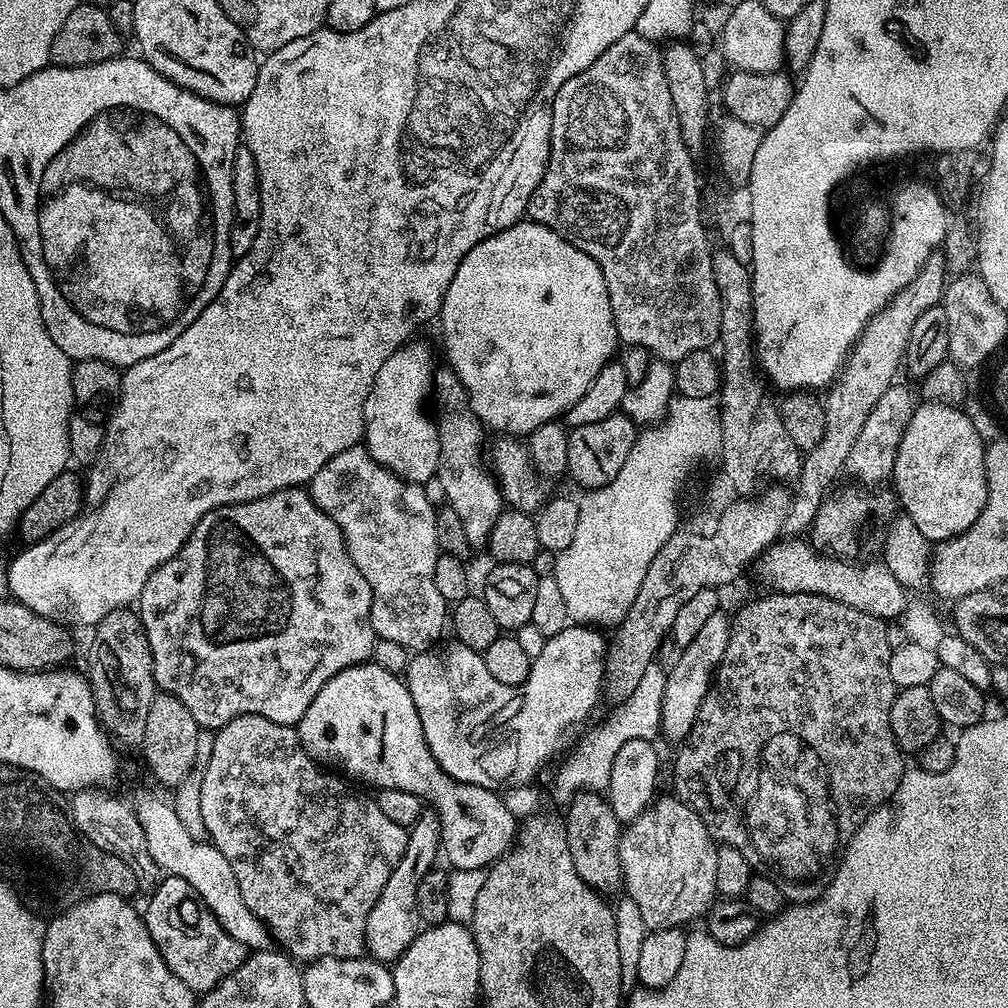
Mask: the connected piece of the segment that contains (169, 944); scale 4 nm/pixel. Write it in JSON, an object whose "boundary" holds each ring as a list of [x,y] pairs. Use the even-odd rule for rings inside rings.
{"boundary":[[[168,874],[163,878],[165,880],[153,890],[148,905],[142,908],[144,925],[150,930],[150,938],[154,946],[158,946],[158,954],[162,954],[168,969],[182,978],[182,982],[186,982],[193,992],[209,992],[215,984],[242,966],[242,962],[250,955],[249,949],[232,938],[219,924],[215,914],[204,906],[198,908],[195,920],[182,920],[181,907],[184,902],[193,899],[192,888],[180,877]]]}

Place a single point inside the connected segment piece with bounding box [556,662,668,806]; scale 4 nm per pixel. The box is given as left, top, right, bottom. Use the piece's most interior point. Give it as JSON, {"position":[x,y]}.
{"position":[637,717]}

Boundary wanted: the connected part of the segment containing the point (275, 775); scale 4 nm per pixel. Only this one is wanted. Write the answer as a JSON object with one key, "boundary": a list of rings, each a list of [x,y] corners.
{"boundary":[[[246,714],[226,722],[226,726],[215,729],[214,733],[214,748],[211,751],[210,760],[202,768],[202,822],[205,823],[210,843],[226,856],[226,861],[230,862],[230,866],[233,867],[234,877],[237,879],[238,889],[241,890],[244,903],[268,928],[271,939],[297,962],[311,962],[324,958],[358,959],[363,957],[366,952],[364,947],[366,918],[370,910],[374,910],[374,902],[378,902],[386,882],[390,882],[390,874],[394,874],[394,866],[398,866],[398,862],[402,862],[402,854],[406,854],[408,829],[398,826],[398,822],[390,822],[390,818],[386,818],[386,814],[378,810],[376,801],[371,795],[363,796],[359,792],[361,791],[359,787],[325,770],[313,760],[302,746],[299,731],[291,724],[279,724],[270,722],[270,718]]]}

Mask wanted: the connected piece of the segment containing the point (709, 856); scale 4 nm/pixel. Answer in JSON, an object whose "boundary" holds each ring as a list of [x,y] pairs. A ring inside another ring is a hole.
{"boundary":[[[669,794],[665,800],[657,799],[651,807],[620,833],[620,868],[624,871],[623,887],[626,895],[633,900],[640,913],[642,922],[649,930],[657,928],[684,928],[691,920],[705,915],[717,899],[714,882],[718,854],[717,841],[712,839],[702,818],[690,805],[675,795]]]}

